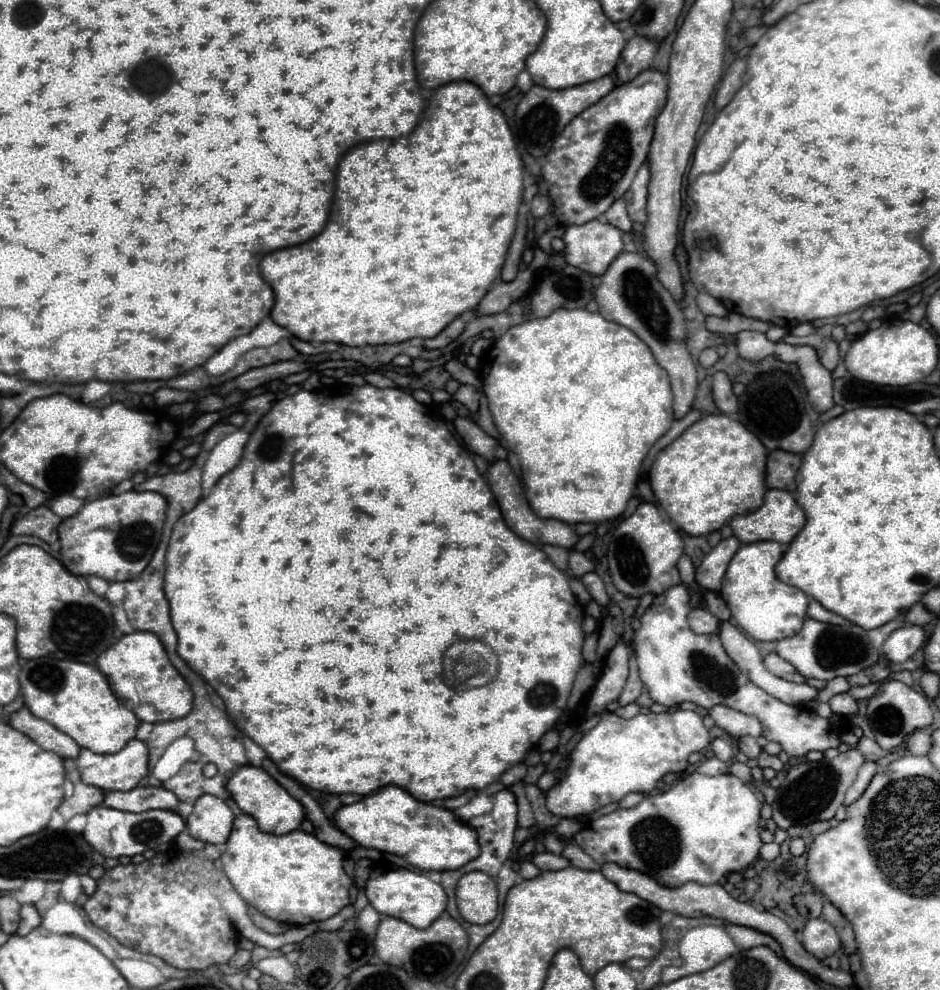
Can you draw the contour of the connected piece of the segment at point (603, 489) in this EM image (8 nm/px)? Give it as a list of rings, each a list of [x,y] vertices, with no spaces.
[[[558,308],[556,312],[552,312],[546,318],[532,318],[518,326],[512,326],[506,334],[502,334],[496,340],[488,358],[490,358],[490,364],[484,374],[482,390],[486,394],[488,408],[492,412],[498,432],[504,436],[510,450],[516,456],[520,454],[520,466],[522,466],[522,476],[524,476],[524,484],[526,484],[526,498],[528,498],[528,504],[532,506],[532,510],[540,518],[554,518],[554,520],[560,520],[566,524],[580,524],[580,522],[596,522],[598,524],[598,522],[618,518],[626,510],[628,500],[635,493],[636,482],[640,476],[638,468],[640,468],[644,456],[654,446],[654,442],[668,432],[668,428],[674,420],[674,412],[670,412],[672,410],[672,406],[670,406],[672,390],[670,390],[668,374],[662,366],[656,364],[650,348],[632,330],[628,330],[626,326],[620,326],[616,322],[604,320],[598,312],[588,312],[588,310],[580,310],[580,308],[576,308],[576,310]]]

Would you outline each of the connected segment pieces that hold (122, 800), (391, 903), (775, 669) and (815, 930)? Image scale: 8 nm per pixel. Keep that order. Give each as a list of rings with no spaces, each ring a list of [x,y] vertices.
[[[138,786],[130,792],[106,792],[104,804],[116,810],[126,812],[146,812],[146,810],[178,810],[178,798],[174,792],[166,788],[154,788],[154,786]]]
[[[376,868],[366,882],[366,896],[370,904],[384,916],[400,918],[414,928],[428,928],[446,910],[446,892],[440,884],[432,882],[426,874],[408,868]]]
[[[776,652],[768,654],[768,656],[764,658],[764,664],[766,664],[766,668],[768,668],[772,674],[776,674],[776,676],[780,676],[780,678],[786,678],[786,680],[792,680],[792,682],[806,682],[806,678],[804,678],[790,662],[782,660]]]
[[[812,918],[806,922],[804,930],[800,932],[802,946],[816,958],[826,958],[840,952],[842,944],[838,932],[828,924],[824,918]]]

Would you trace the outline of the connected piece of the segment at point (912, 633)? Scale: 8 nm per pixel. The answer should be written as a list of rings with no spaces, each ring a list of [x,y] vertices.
[[[906,624],[890,634],[890,638],[884,642],[882,652],[890,662],[906,662],[922,644],[924,644],[924,628]]]

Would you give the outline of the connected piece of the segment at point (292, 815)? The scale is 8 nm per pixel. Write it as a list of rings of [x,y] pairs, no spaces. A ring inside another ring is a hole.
[[[240,766],[228,780],[226,790],[230,792],[232,800],[238,804],[238,808],[246,814],[250,814],[262,832],[270,834],[288,834],[296,828],[300,828],[304,820],[304,808],[298,800],[294,800],[270,774],[266,774],[264,768],[258,766]]]

